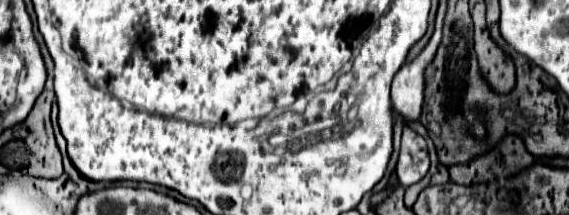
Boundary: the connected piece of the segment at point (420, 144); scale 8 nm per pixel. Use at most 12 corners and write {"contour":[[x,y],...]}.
{"contour":[[405,124],[399,184],[407,188],[427,174],[425,138]]}

